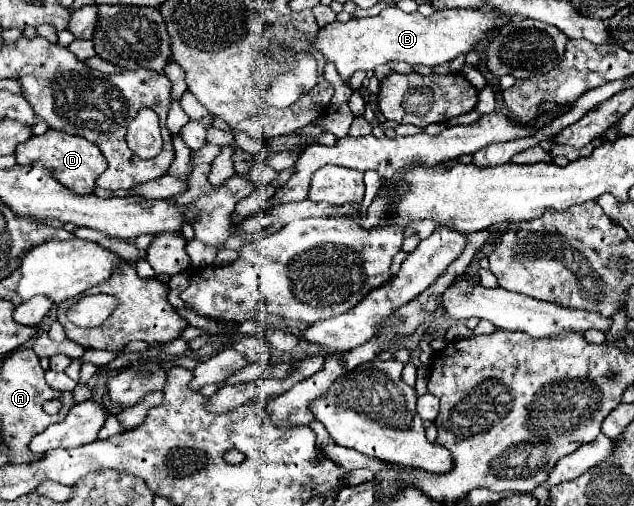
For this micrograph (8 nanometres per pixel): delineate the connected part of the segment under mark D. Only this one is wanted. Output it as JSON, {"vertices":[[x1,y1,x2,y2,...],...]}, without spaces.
{"vertices":[[48,130,42,136,32,136,30,140,18,144,16,148,16,162,26,166,32,164,34,160,42,160,46,168,52,170,52,176,66,188,70,188,76,194,90,194,96,186,98,176,106,170,106,158,94,146,92,142,80,138,80,136,70,136,58,130]]}

